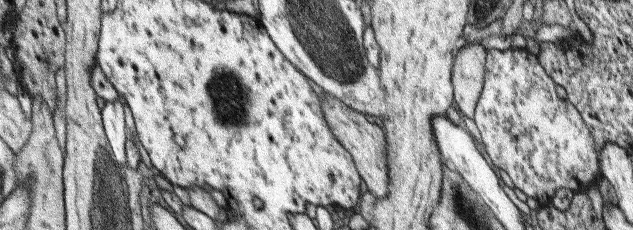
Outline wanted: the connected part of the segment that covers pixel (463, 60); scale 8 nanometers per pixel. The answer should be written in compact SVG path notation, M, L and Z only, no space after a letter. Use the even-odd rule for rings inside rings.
M464 44L454 56L451 69L452 97L460 114L473 119L476 100L484 81L485 49L480 44Z

